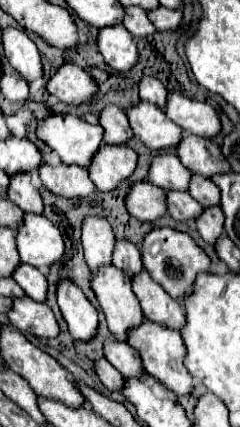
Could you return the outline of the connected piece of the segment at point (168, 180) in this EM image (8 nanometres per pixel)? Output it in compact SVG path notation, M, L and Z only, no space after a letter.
M162 152L152 158L148 180L166 192L170 190L186 190L190 180L188 168L182 166L180 158L174 152Z

